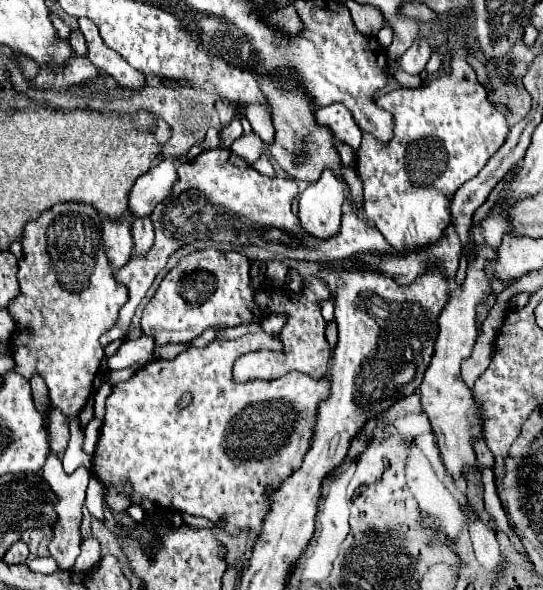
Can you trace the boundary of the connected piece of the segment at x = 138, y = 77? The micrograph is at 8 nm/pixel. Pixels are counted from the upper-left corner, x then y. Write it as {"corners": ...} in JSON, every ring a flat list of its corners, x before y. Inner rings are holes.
{"corners":[[79,18,79,30,83,32,87,40,87,58,101,70,105,70,109,76,115,76,121,84,139,87,145,84,145,76,139,70,131,68,121,54,111,50,99,36,97,26,89,18]]}

